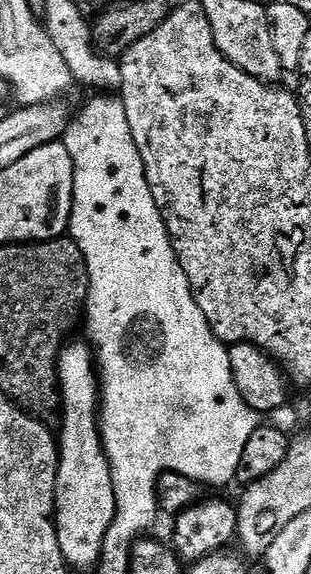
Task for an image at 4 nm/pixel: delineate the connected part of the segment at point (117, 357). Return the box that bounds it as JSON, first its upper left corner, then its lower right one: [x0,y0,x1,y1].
[63,95,259,542]

